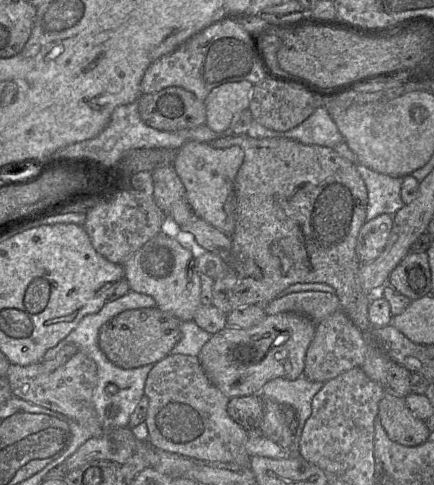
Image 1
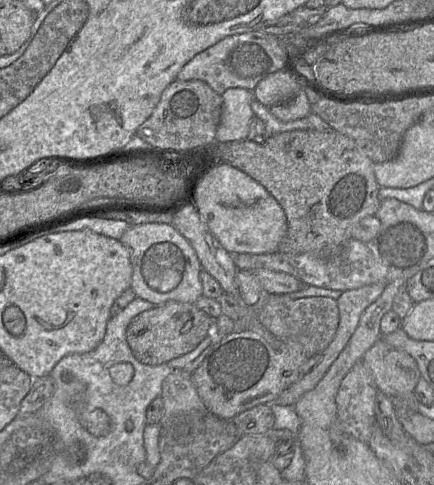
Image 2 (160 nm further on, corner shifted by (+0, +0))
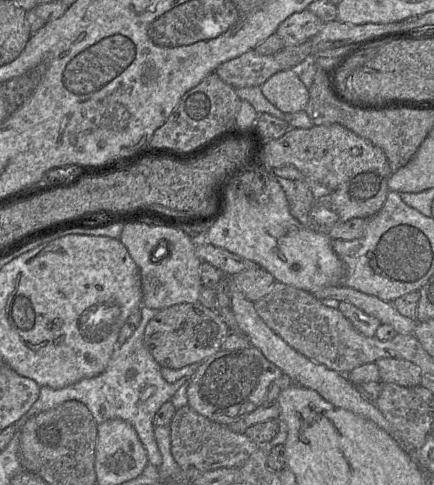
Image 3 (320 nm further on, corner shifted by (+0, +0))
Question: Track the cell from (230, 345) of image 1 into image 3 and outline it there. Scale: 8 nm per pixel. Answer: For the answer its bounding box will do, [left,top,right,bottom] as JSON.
[188,347,283,425]

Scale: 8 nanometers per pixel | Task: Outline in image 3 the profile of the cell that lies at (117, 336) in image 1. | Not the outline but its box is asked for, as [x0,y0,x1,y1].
[143,303,231,369]

